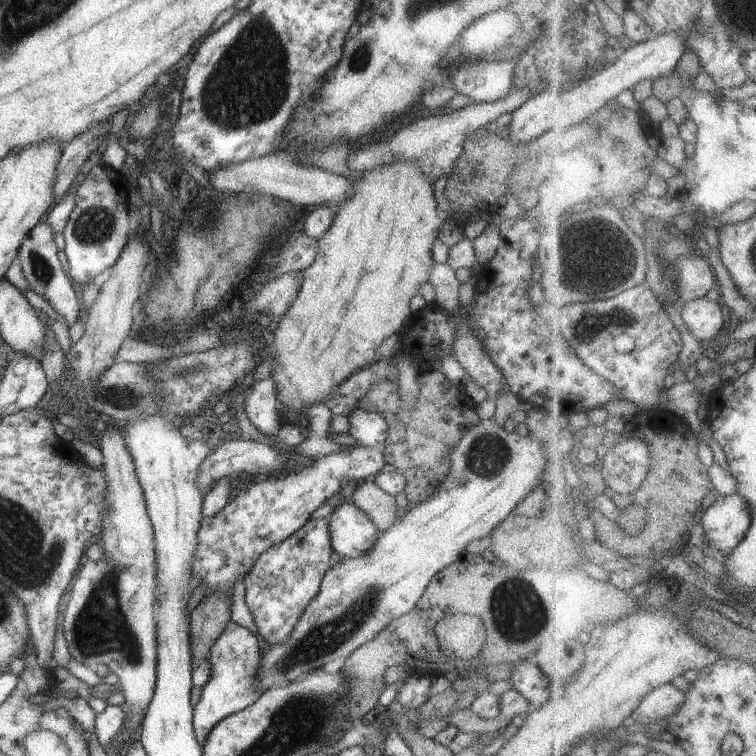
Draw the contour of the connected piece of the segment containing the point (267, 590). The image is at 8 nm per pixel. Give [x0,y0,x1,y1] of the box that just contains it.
[243,518,334,644]

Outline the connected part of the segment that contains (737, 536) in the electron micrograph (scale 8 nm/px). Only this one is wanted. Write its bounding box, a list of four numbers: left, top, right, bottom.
[702,492,752,554]

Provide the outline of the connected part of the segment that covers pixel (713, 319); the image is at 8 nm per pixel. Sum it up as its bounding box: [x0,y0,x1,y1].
[684,297,726,342]

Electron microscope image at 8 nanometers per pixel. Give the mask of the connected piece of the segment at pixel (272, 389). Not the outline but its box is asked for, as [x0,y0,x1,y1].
[244,376,284,436]

